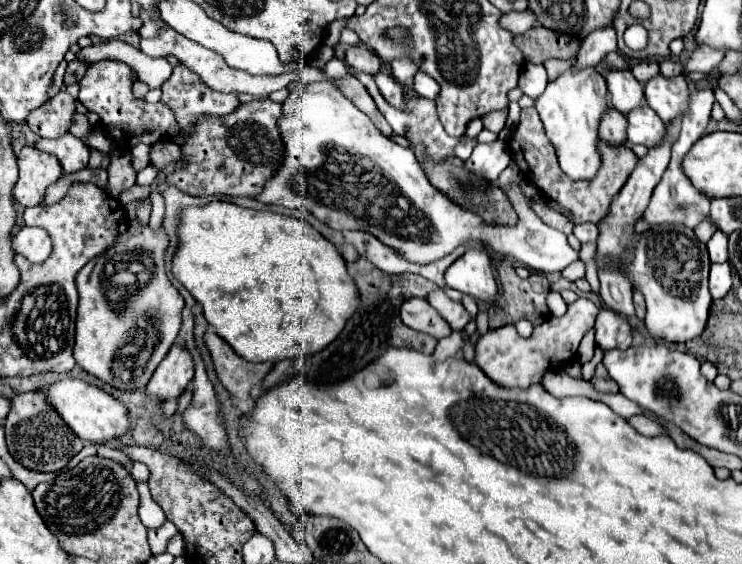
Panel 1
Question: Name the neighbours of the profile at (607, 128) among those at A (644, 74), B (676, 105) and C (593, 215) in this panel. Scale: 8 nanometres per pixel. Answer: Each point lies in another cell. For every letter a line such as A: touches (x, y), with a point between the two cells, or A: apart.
A: apart
B: apart
C: touches (611, 144)

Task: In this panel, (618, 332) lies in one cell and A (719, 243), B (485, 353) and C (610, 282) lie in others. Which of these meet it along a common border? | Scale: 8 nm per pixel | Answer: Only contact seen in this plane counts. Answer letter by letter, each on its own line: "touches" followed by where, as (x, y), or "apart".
A: apart
B: touches (595, 318)
C: touches (618, 312)

